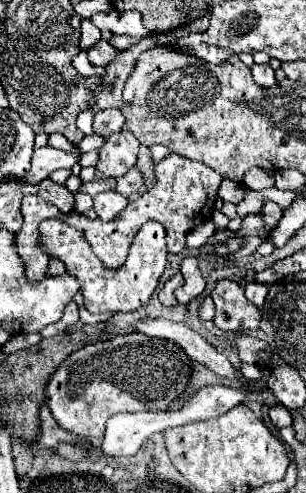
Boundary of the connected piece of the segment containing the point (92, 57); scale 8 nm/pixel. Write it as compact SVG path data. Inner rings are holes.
M101 40L97 46L93 46L93 48L89 50L89 62L91 62L93 66L107 66L117 54L119 54L117 48L113 48L109 42Z

